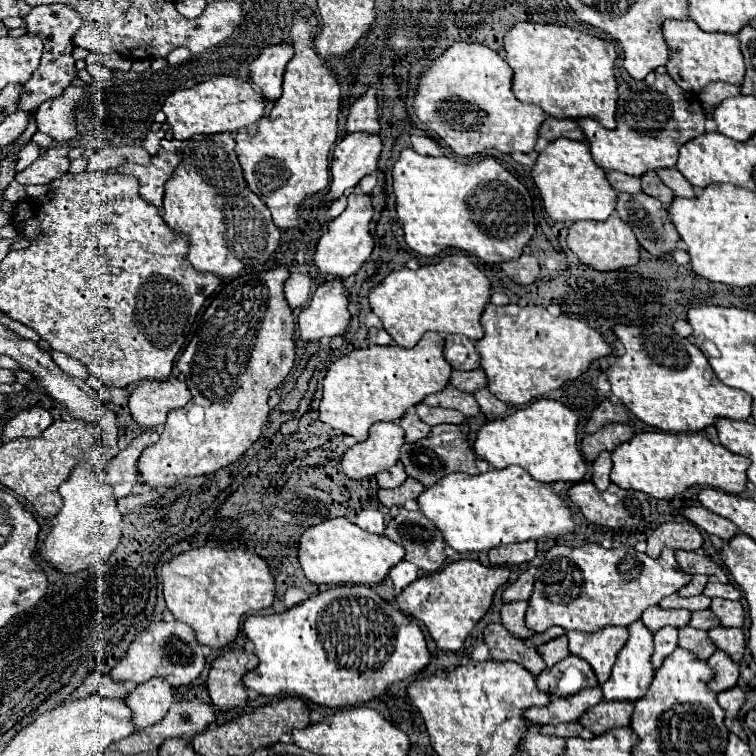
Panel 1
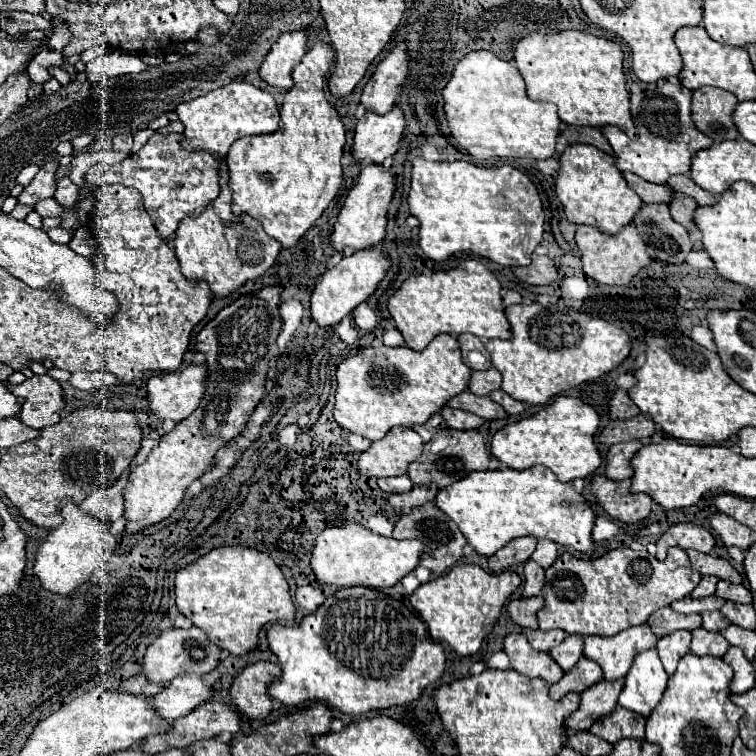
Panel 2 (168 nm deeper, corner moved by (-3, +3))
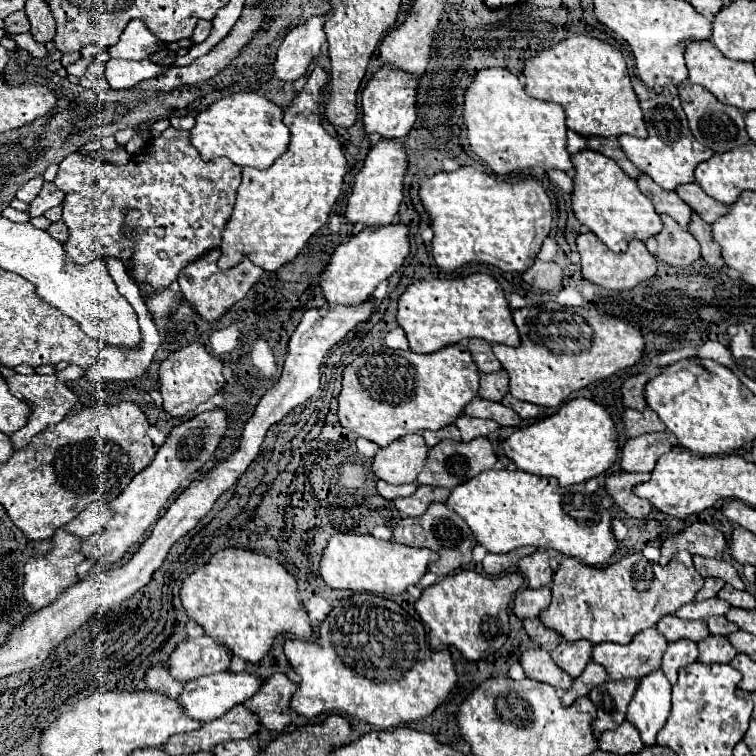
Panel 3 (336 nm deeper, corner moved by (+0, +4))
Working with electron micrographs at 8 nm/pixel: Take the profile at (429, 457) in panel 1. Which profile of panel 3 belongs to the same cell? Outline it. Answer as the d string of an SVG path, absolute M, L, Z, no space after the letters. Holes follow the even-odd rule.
M480 438L472 442L454 442L454 440L442 440L438 446L430 450L428 464L424 472L418 476L416 484L430 484L430 486L444 486L444 488L456 488L464 484L466 480L472 480L476 474L494 468L496 464L496 454L492 450L490 440Z

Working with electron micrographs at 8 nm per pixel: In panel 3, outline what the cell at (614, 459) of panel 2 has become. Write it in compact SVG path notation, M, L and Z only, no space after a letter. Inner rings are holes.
M652 432L638 438L630 438L622 448L620 466L626 472L652 472L656 460L672 448L674 446L666 432Z

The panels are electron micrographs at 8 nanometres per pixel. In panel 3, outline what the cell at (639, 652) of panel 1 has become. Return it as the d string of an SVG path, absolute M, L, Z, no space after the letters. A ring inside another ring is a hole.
M652 672L652 676L640 680L636 696L628 706L628 722L638 728L646 748L656 744L656 734L670 716L670 692L672 686L664 672Z

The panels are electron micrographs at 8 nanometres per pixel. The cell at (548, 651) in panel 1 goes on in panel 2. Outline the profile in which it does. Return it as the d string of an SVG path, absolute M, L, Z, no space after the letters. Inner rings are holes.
M567 635L563 639L563 643L549 649L549 655L559 663L561 669L565 669L565 671L571 669L575 665L575 661L579 661L579 657L583 655L583 637Z

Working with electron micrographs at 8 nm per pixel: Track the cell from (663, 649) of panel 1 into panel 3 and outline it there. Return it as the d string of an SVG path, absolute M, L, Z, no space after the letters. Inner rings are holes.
M678 640L676 644L668 646L668 652L664 654L662 660L662 672L666 674L670 684L676 684L678 680L678 672L682 668L686 668L688 664L698 660L698 646L696 642L690 640Z

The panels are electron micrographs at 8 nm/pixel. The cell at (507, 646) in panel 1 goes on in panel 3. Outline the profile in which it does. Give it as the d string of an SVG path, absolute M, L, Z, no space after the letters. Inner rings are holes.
M526 650L520 656L520 664L528 678L550 684L558 692L566 692L574 684L574 678L570 678L562 668L558 668L546 650Z

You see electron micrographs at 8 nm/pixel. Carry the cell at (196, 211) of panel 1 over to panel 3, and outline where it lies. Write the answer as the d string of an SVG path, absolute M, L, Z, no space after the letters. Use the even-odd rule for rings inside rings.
M208 252L204 260L196 260L196 264L188 264L188 268L184 268L178 280L184 300L206 322L218 322L236 302L240 302L246 296L252 284L262 276L262 268L256 268L250 260L244 260L244 264L238 264L236 268L232 268L232 272L220 272L216 262L218 262L218 252Z

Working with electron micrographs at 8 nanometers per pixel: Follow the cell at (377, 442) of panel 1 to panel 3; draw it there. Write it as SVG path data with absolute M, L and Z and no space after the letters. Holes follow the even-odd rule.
M408 434L392 442L388 448L380 448L372 462L372 472L388 484L416 482L418 474L426 466L430 448L420 434Z

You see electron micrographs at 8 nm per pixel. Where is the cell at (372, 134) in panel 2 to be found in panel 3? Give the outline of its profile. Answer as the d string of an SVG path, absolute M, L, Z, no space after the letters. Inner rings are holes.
M384 64L366 84L362 92L362 112L364 128L370 136L384 136L400 140L404 138L416 122L416 94L418 94L418 76L412 76L394 64Z

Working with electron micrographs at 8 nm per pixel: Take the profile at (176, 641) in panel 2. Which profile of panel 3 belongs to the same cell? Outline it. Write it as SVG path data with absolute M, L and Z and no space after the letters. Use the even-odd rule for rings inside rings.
M210 636L182 640L168 660L172 676L176 680L194 680L200 676L210 676L228 670L232 654L228 648L216 644Z

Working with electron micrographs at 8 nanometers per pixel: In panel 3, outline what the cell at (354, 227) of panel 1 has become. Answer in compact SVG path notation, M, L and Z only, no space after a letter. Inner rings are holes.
M380 138L378 142L374 142L374 146L370 148L366 156L364 168L356 176L352 196L346 208L346 218L354 220L354 224L372 226L372 228L390 224L394 216L398 214L398 208L404 200L406 170L408 170L408 158L406 158L406 148L402 142L396 142L390 138Z

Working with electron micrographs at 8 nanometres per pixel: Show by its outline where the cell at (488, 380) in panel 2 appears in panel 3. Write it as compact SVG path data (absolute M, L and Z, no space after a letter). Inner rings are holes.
M506 370L480 376L480 398L492 400L492 402L502 402L502 398L508 392L510 392L510 388L508 388L508 372Z

